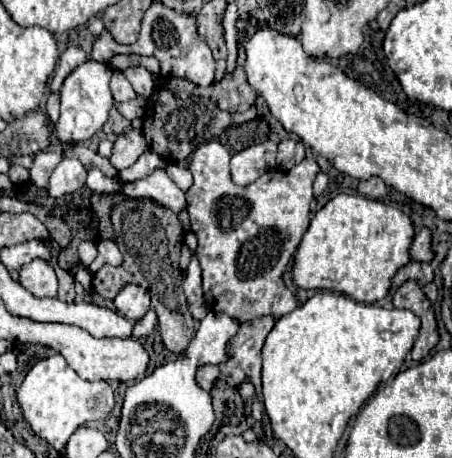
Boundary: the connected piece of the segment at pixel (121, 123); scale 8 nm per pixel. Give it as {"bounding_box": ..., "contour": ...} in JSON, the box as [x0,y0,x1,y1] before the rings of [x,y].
{"bounding_box":[104,107,130,135],"contour":[[[112,107],[110,117],[108,117],[106,125],[104,125],[104,133],[116,133],[116,135],[118,135],[118,133],[122,133],[128,125],[130,125],[130,121],[124,119],[124,117],[118,113],[116,107]]]}

